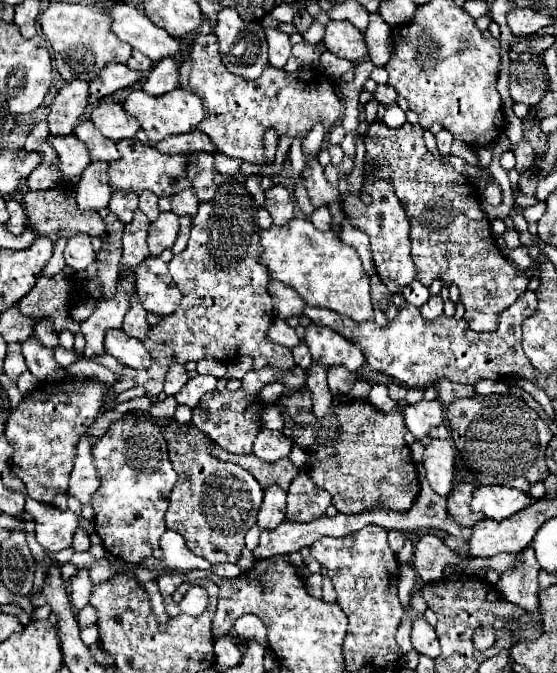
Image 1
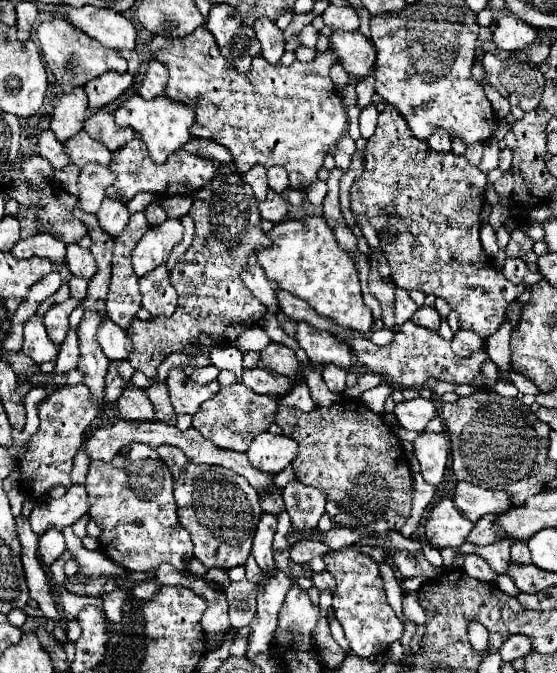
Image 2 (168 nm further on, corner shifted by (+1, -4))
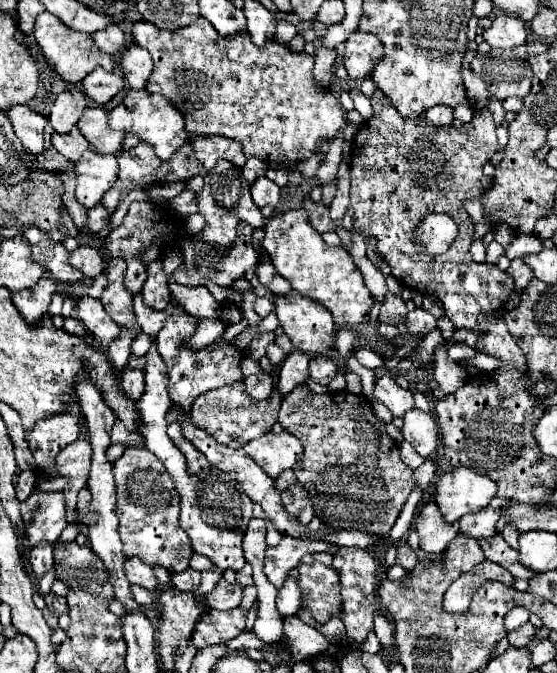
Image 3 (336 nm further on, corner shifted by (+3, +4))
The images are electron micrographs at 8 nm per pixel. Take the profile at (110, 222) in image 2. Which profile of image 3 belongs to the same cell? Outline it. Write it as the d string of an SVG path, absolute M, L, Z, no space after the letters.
M97 205L93 209L89 209L89 217L87 217L87 229L91 233L97 233L101 231L107 223L109 223L109 217L111 213L107 209L103 209L103 205Z

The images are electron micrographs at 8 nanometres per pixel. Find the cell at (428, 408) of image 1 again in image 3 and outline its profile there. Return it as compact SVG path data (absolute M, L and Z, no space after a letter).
M383 375L375 381L373 399L381 401L393 413L393 417L403 417L405 411L413 409L413 393L401 389L391 375Z

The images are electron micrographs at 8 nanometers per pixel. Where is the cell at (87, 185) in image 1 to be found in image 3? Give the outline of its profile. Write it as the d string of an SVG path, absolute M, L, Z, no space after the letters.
M85 151L75 163L75 175L75 197L83 207L91 209L93 205L101 203L103 193L109 191L117 181L117 159L115 155Z

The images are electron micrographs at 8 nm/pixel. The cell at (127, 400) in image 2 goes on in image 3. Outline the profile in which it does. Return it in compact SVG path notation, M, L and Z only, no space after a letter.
M125 367L125 373L119 373L119 381L121 381L121 389L123 393L133 399L139 401L141 393L145 391L145 377L141 369L133 369L133 367Z

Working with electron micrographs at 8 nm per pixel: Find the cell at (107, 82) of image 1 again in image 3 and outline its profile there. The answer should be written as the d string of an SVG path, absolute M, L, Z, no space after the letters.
M97 67L93 69L85 79L83 79L83 89L85 93L99 105L111 101L125 85L123 75L119 73L107 73L105 69Z

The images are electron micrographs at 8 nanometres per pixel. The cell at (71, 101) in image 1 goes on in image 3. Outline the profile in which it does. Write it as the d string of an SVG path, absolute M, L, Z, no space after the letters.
M69 87L67 91L57 95L49 115L49 123L57 133L69 133L81 119L85 107L87 107L87 101L83 91L77 87Z

